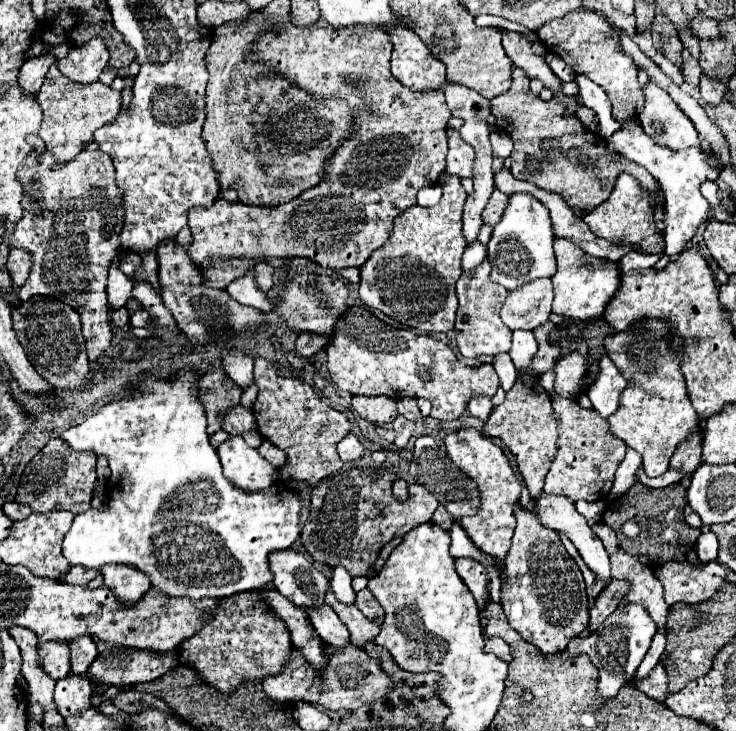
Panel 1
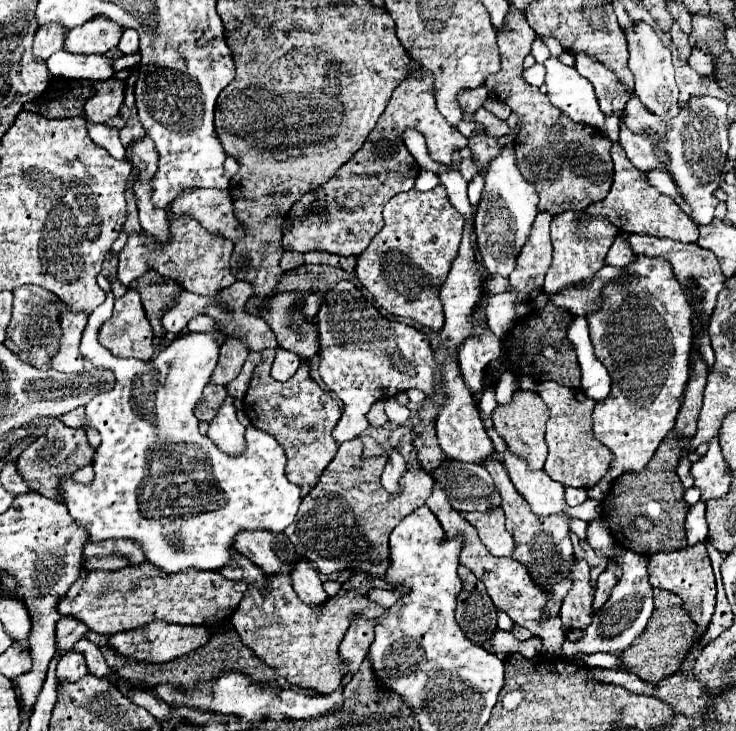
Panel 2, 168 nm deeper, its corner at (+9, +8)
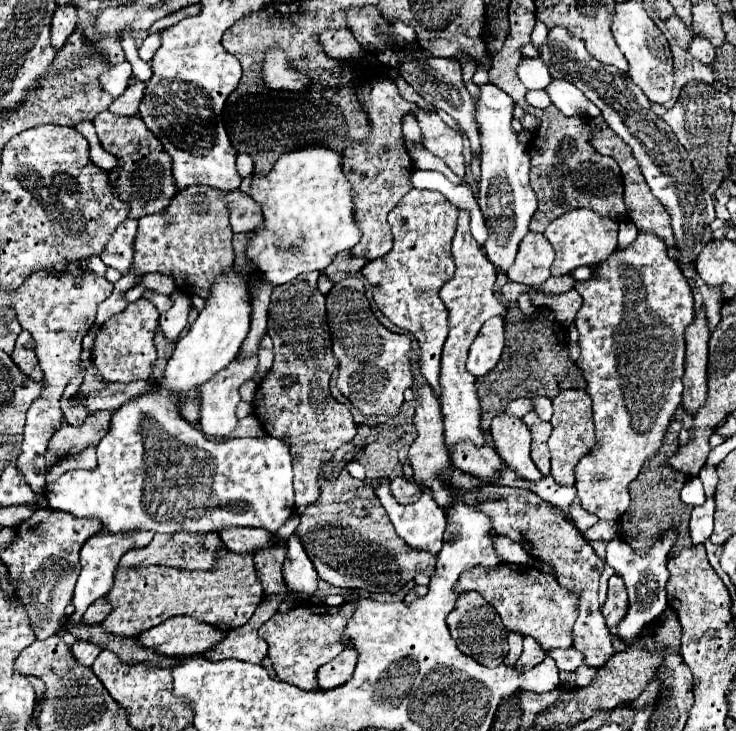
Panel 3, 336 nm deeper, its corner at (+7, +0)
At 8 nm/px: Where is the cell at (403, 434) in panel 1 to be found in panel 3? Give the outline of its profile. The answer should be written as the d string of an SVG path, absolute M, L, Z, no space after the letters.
M397 476L395 480L391 480L391 494L399 504L407 506L407 504L413 504L415 500L419 500L423 492L417 484L407 480L405 476Z

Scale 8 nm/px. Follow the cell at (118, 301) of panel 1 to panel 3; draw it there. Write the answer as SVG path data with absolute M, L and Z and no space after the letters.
M189 186L175 194L173 204L169 204L165 212L141 218L133 242L135 252L131 272L115 284L113 294L98 306L95 324L102 326L111 316L122 312L129 304L124 300L123 294L133 288L147 272L171 276L179 290L207 300L217 276L231 272L235 258L231 246L233 230L229 226L229 214L223 196L225 192L215 188Z

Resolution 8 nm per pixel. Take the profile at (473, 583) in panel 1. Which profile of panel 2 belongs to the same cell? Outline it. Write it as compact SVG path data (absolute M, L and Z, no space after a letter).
M459 566L459 576L463 580L463 588L457 596L455 620L471 642L489 648L491 632L497 630L497 608L491 604L485 584L475 580L469 568Z

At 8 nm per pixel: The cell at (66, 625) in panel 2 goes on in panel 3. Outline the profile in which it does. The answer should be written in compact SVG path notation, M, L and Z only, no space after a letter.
M105 598L95 600L95 602L87 608L87 612L83 614L83 622L85 622L85 624L97 624L97 622L101 622L101 620L105 618L105 612L109 612L109 604L105 604Z

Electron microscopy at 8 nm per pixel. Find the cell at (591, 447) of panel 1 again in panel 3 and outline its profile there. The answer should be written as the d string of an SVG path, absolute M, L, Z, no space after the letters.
M563 390L553 398L553 432L549 438L551 450L551 476L561 486L575 486L575 466L595 446L593 420L591 420L591 398L585 390Z

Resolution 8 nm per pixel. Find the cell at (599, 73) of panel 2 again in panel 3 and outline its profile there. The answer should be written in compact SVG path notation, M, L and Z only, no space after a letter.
M553 28L549 32L547 44L541 50L541 58L547 64L553 78L571 80L585 92L585 96L601 108L605 122L609 128L631 146L635 160L653 192L653 196L671 212L671 226L675 232L675 244L679 250L679 262L683 266L693 264L701 252L701 248L711 240L709 224L715 220L715 210L711 196L699 186L697 176L691 168L689 156L685 148L677 142L673 130L659 120L659 116L651 110L647 96L629 80L627 74L619 72L613 66L605 66L597 62L585 50L583 40L577 40L565 32L565 28Z

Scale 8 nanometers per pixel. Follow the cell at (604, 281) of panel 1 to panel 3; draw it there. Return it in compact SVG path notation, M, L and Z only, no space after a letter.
M573 210L553 220L545 230L547 240L555 248L555 262L551 266L551 276L565 276L579 266L597 266L605 262L617 250L617 228L619 228L617 220L597 216L595 212L589 210Z

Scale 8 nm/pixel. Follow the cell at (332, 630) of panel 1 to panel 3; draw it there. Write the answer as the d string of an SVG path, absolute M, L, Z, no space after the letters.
M295 534L291 536L291 540L287 544L287 558L285 558L283 570L287 570L287 572L283 572L283 576L291 590L295 590L307 598L313 598L317 594L317 582L319 582L317 570L313 568L311 560L307 558L307 554Z

